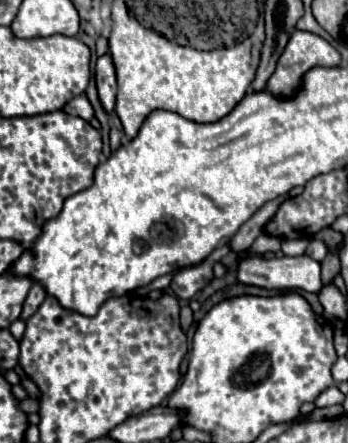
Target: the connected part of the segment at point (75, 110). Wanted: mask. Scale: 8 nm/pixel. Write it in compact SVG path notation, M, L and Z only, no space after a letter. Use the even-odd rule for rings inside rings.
M79 95L79 97L71 99L71 101L63 107L63 111L69 113L69 115L77 115L77 117L81 117L81 119L85 119L85 121L89 121L89 119L93 117L93 107L91 107L91 103L87 101L85 95Z

